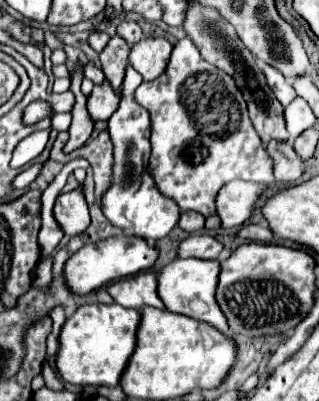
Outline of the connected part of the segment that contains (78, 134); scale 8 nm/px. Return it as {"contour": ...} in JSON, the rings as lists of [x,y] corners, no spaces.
{"contour":[[[78,71],[78,75],[72,79],[72,91],[74,91],[74,95],[76,95],[76,103],[74,103],[71,111],[72,125],[70,125],[70,129],[68,129],[70,139],[68,139],[68,143],[64,145],[64,149],[62,149],[64,153],[70,153],[70,151],[82,147],[82,145],[88,141],[88,137],[90,137],[90,133],[92,133],[92,127],[94,127],[94,121],[88,117],[88,111],[86,111],[86,97],[84,97],[82,91],[80,91],[80,81],[82,81],[82,77],[84,77],[82,71]]]}

